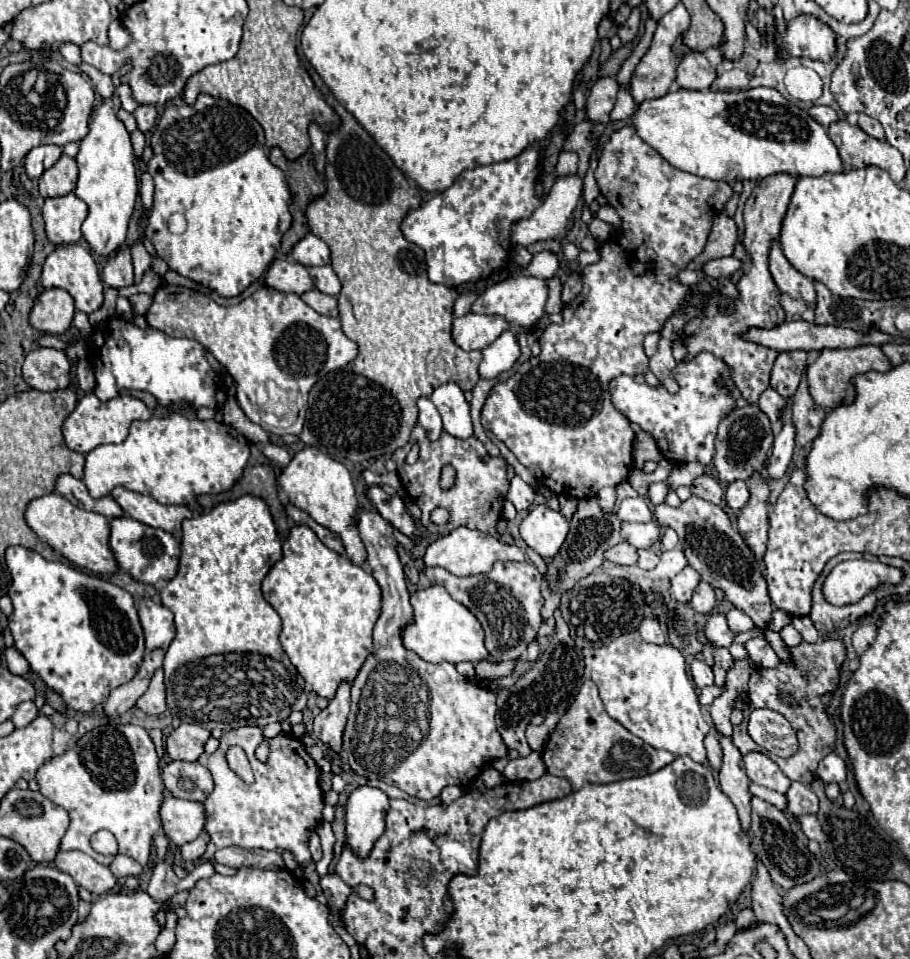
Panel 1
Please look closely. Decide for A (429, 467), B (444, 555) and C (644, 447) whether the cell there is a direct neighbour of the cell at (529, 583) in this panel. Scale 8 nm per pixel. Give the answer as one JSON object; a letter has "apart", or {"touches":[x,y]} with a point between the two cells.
{"A":"apart","B":{"touches":[479,572]},"C":"apart"}

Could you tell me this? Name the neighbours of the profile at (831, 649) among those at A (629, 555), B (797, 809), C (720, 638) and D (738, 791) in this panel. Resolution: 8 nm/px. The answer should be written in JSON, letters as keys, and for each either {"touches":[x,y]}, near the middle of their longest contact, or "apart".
{"A":"apart","B":{"touches":[801,782]},"C":"apart","D":{"touches":[736,747]}}

